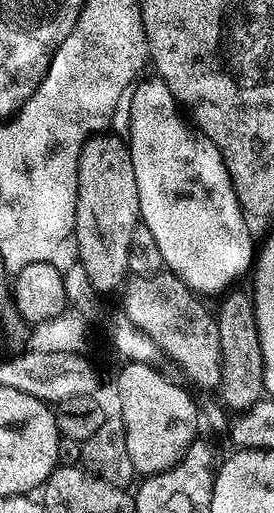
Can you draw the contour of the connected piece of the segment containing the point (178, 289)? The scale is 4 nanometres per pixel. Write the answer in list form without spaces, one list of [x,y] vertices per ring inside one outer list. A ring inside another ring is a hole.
[[[174,274],[132,279],[126,285],[126,292],[125,315],[128,319],[145,330],[145,334],[165,350],[172,363],[193,383],[203,388],[218,389],[223,382],[223,359],[212,309],[210,312],[186,282]]]

